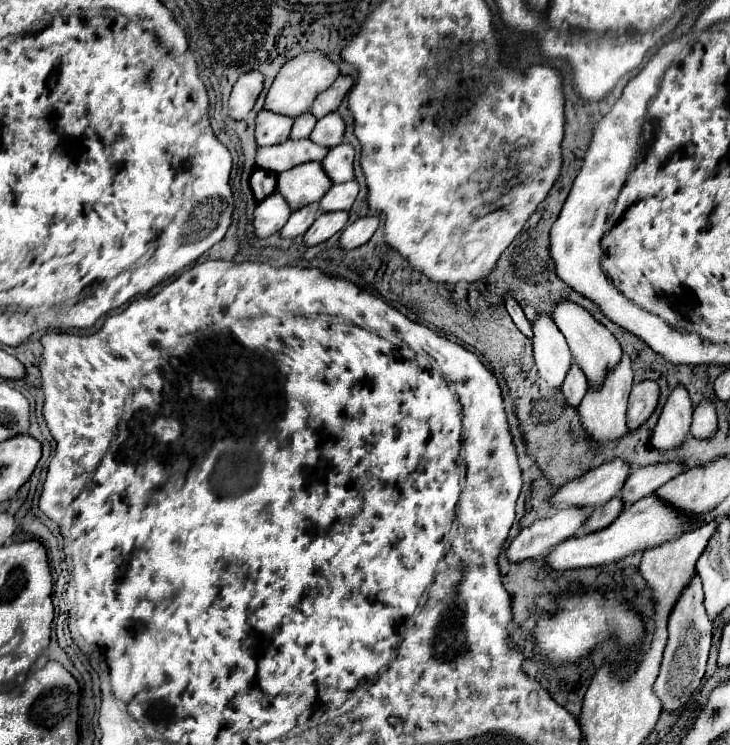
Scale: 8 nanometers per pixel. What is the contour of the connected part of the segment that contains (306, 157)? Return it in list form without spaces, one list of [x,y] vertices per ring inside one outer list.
[[[288,139],[278,145],[258,147],[256,165],[272,173],[282,173],[306,161],[322,161],[328,151],[328,147],[318,145],[310,139]]]

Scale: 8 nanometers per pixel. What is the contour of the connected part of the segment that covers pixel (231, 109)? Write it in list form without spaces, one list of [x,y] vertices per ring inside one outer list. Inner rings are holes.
[[[250,71],[250,73],[244,73],[232,93],[230,93],[230,99],[228,99],[228,115],[232,119],[244,119],[250,109],[254,107],[258,95],[262,93],[262,87],[264,87],[264,77],[262,73],[258,71]]]

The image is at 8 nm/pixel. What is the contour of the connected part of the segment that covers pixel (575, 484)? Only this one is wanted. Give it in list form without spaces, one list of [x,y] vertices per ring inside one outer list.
[[[624,459],[602,463],[600,467],[586,471],[582,477],[576,477],[574,481],[562,485],[558,493],[552,497],[552,503],[566,503],[590,509],[604,505],[606,501],[610,501],[610,497],[616,497],[622,491],[622,485],[626,483],[630,471],[632,467]]]

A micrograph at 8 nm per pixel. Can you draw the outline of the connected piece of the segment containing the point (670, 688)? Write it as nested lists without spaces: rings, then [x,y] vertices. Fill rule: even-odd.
[[[694,575],[688,589],[684,589],[678,603],[674,605],[668,621],[668,645],[664,651],[660,675],[654,683],[654,695],[660,699],[662,711],[680,711],[686,705],[686,701],[694,693],[698,693],[708,661],[710,639],[712,639],[712,621],[702,605],[702,583],[698,575]]]

